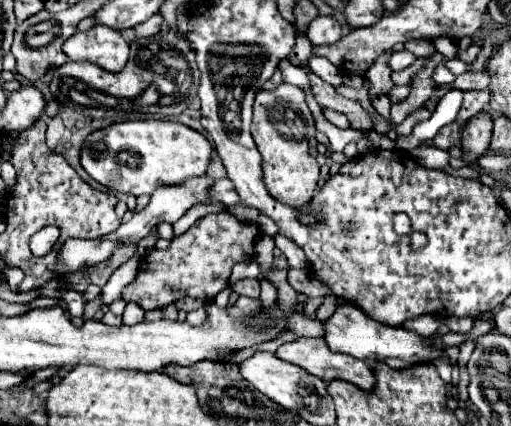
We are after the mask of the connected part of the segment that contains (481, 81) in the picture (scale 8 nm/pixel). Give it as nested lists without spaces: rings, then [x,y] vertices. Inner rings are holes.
[[[486,72],[462,74],[454,80],[452,86],[460,88],[460,90],[484,90],[484,88],[488,88],[488,74]]]

